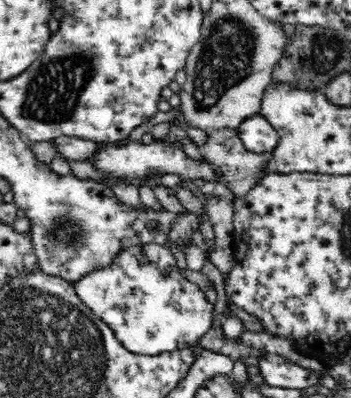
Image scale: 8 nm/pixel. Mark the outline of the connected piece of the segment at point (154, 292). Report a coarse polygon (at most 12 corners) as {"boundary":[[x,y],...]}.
{"boundary":[[162,245],[72,283],[122,346],[195,349],[214,305]]}

